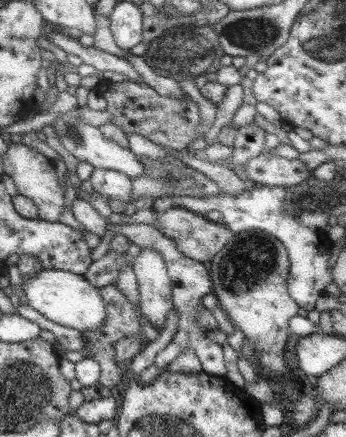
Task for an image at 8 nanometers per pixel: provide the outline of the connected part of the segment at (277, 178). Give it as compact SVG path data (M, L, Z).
M263 153L250 159L245 168L249 180L264 186L299 186L313 177L313 172L299 158L289 160L277 155L265 156Z

